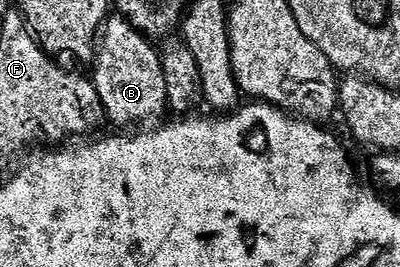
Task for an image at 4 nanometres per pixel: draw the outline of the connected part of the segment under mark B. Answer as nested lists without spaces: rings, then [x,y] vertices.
[[[120,16],[107,17],[98,31],[96,53],[92,58],[92,81],[101,113],[118,126],[126,126],[129,122],[150,122],[167,113],[162,60],[159,51],[154,51],[149,45],[153,46],[146,35]]]

